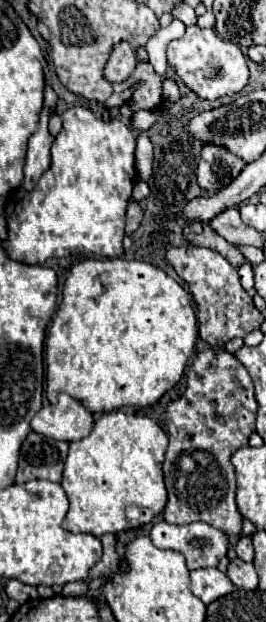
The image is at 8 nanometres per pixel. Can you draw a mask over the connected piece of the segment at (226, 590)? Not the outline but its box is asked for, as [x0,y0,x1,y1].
[191,569,233,603]

